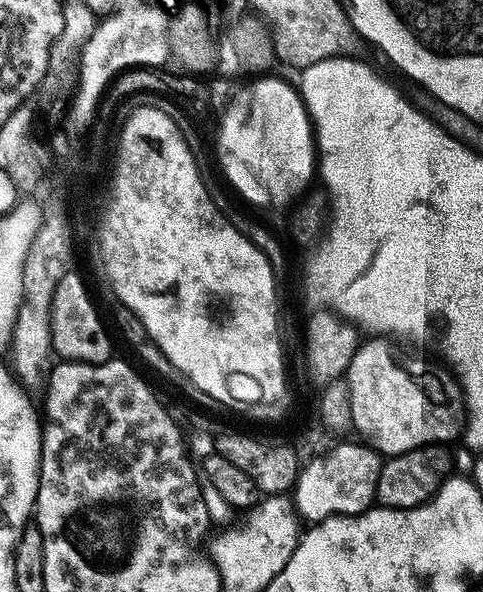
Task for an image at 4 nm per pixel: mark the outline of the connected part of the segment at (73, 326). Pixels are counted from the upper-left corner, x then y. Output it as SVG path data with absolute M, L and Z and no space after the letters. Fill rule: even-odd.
M67 270L60 282L56 282L56 290L50 302L50 346L55 357L75 364L103 364L111 359L110 336L98 317L98 308L90 301L90 292L86 284L74 273Z

